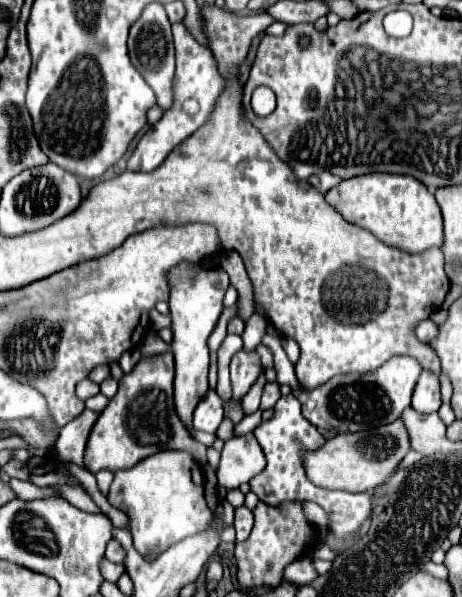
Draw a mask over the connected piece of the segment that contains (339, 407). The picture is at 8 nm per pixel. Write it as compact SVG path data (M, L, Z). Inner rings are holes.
M267 334L263 338L263 344L273 354L279 384L289 384L293 388L295 398L303 406L303 416L313 426L323 430L325 434L333 434L333 430L335 432L359 432L359 430L369 430L369 428L377 428L377 426L395 422L401 416L401 412L411 404L411 394L413 394L413 388L421 374L421 364L415 358L397 356L397 358L391 358L389 362L385 362L383 366L379 366L375 372L335 376L329 382L325 382L323 386L315 388L313 392L301 392L301 388L297 386L293 364L289 362L289 358L281 346L281 338Z

